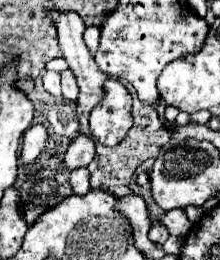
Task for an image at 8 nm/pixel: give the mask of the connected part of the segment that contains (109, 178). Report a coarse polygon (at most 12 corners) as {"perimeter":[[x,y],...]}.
{"perimeter":[[133,110],[115,148],[97,144],[91,188],[127,186],[169,142],[155,110]]}

